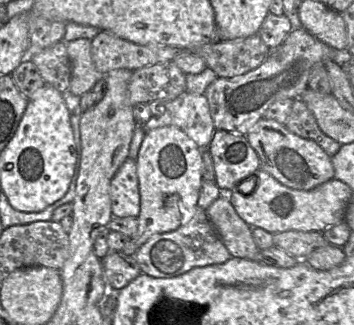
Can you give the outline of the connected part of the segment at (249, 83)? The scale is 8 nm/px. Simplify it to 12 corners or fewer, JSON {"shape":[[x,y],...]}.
{"shape":[[303,27],[205,90],[217,130],[246,135],[299,99],[331,48]]}

